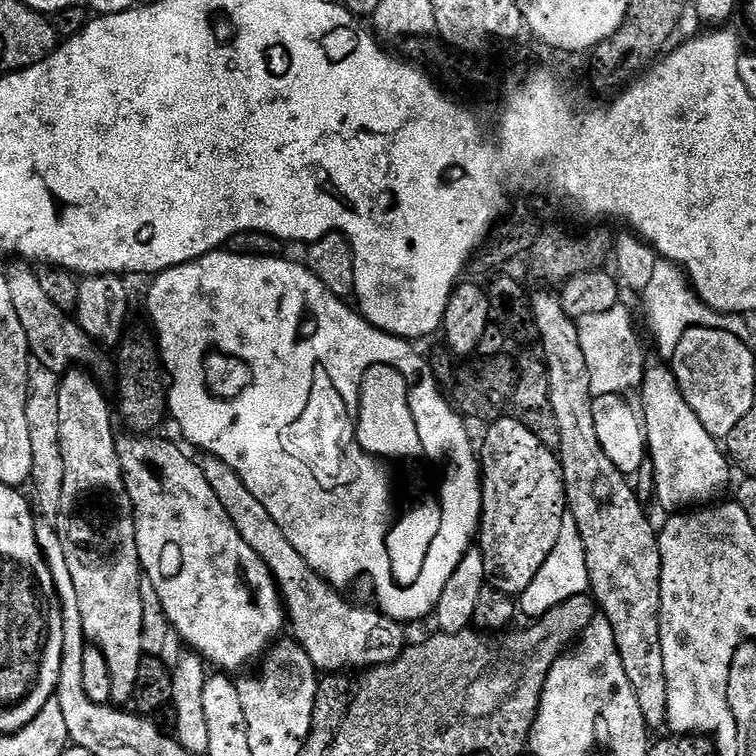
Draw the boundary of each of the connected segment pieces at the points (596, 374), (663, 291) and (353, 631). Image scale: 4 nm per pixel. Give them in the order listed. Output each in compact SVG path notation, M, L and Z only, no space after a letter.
M617 306L606 310L602 314L588 314L586 318L578 321L580 330L580 349L582 354L586 354L586 366L588 367L588 377L590 378L590 390L593 397L605 396L606 394L628 394L628 391L639 389L644 383L644 344L640 341L640 336L636 333L636 324L632 321L630 313L624 306Z
M657 259L653 278L642 293L642 300L644 300L646 316L656 348L661 355L659 357L663 361L670 362L672 360L684 332L694 326L724 330L747 343L752 340L745 315L714 311L712 307L702 302L697 293L693 291L684 270L670 263L669 260Z
M208 458L205 461L203 461L202 467L206 474L206 482L210 482L214 494L218 494L218 502L222 502L222 506L226 506L226 514L230 514L234 526L238 526L238 534L242 534L242 538L248 543L250 550L254 550L260 555L262 562L266 562L270 574L276 579L276 587L280 589L280 599L284 601L287 623L296 631L294 639L296 643L304 647L306 654L310 654L316 669L324 674L343 673L345 670L350 670L348 668L368 670L373 666L394 663L404 653L406 647L405 625L399 620L390 619L375 607L372 607L373 609L359 608L358 605L351 604L344 597L345 593L341 589L332 587L323 576L313 570L310 562L306 562L306 558L302 558L302 554L298 554L298 550L294 550L294 546L290 546L290 542L282 534L282 530L278 530L278 522L274 522L274 518L270 518L266 506L262 506L262 502L258 502L258 498L254 498L254 494L250 494L250 490L246 490L246 482L242 482L242 478L238 478L238 474L234 470L230 470L230 466L226 466L215 458Z

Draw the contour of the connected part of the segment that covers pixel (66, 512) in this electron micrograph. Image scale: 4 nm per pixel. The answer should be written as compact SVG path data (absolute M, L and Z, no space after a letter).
M72 367L64 375L60 376L60 389L58 390L58 438L62 442L62 466L64 467L64 473L62 474L62 502L60 503L60 513L54 518L54 523L56 526L56 533L60 536L60 541L62 542L62 550L66 550L66 562L70 565L70 575L74 578L74 587L76 593L78 594L78 610L82 613L82 630L84 631L84 637L88 639L89 645L100 651L101 654L106 658L106 666L110 666L110 682L112 683L112 700L115 701L117 705L124 706L124 704L133 699L136 695L136 683L138 682L138 666L141 660L144 659L144 651L142 650L142 598L140 597L140 582L142 579L142 562L138 558L138 542L136 541L136 509L134 505L130 502L130 494L128 493L128 482L126 479L126 473L122 470L120 465L120 450L118 447L118 435L112 429L112 412L114 416L114 408L108 405L108 400L104 397L105 390L102 387L100 381L97 380L96 376L93 375L91 371L85 370L83 367Z

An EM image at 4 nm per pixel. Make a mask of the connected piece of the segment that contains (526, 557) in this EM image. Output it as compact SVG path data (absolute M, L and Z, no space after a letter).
M501 418L487 425L484 445L478 448L479 471L482 473L484 508L480 511L478 550L484 559L484 575L493 588L502 590L507 596L516 598L534 582L542 562L550 558L558 534L562 534L562 518L568 507L568 493L564 490L564 475L560 469L557 453L547 448L522 422L514 418Z

